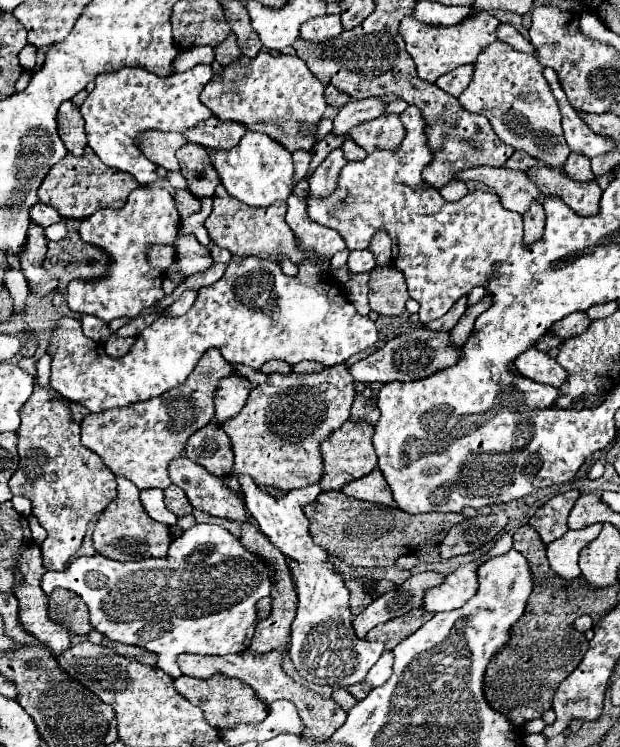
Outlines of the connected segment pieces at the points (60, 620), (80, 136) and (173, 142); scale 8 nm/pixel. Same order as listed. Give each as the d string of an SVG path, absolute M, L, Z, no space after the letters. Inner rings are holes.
M55 589L49 597L49 619L65 627L71 635L87 635L93 627L83 599L67 589Z
M65 101L59 107L57 113L57 133L61 141L65 143L67 151L75 157L81 157L87 147L87 137L83 129L83 117L79 113L79 107L75 107L71 101Z
M147 131L135 137L135 145L141 149L141 153L151 160L155 165L179 171L179 163L175 159L175 149L185 145L183 135L179 133L161 133L161 131Z

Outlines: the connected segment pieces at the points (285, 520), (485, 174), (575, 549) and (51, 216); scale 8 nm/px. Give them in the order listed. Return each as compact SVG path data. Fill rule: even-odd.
M233 473L233 477L239 481L245 505L251 513L251 517L259 523L261 533L291 561L297 563L297 567L291 569L291 579L297 591L297 615L291 625L291 645L289 655L297 669L297 673L305 681L319 681L319 685L331 685L331 687L349 687L355 683L361 683L369 669L377 663L381 657L385 645L371 645L357 639L353 625L351 625L351 609L349 609L349 591L337 573L337 567L329 563L329 555L323 547L315 545L307 531L307 517L303 513L303 505L309 501L315 501L315 497L321 493L321 487L307 485L295 491L289 491L285 497L271 497L269 493L261 491L249 475Z
M475 167L475 169L463 169L455 173L455 181L481 181L487 187L491 187L499 197L505 209L525 215L529 205L539 199L541 191L537 185L527 177L525 171L513 171L507 167Z
M603 523L585 527L585 529L579 531L579 535L575 535L575 531L567 531L567 535L563 535L563 539L553 541L547 547L547 557L549 557L551 569L557 575L561 575L563 579L575 579L575 577L579 577L581 575L581 569L577 565L579 553L581 553L581 549L589 541L593 541L599 535L601 527L603 527Z
M39 203L39 205L35 205L35 209L31 209L31 219L35 223L39 223L41 227L49 227L53 223L59 223L63 217L57 213L57 209Z

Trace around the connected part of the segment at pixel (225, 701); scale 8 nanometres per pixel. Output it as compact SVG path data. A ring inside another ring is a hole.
M215 674L209 679L191 679L191 677L181 675L179 679L175 679L173 685L179 695L183 695L193 705L201 707L203 717L213 727L227 727L227 725L237 725L237 723L261 723L267 717L267 707L261 701L257 701L249 685L243 685L243 681L237 678Z

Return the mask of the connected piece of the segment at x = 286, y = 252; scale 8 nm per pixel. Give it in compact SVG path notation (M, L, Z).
M219 185L213 195L213 211L205 219L205 229L209 231L209 237L215 245L231 251L231 255L237 255L237 257L271 259L277 263L281 261L281 257L287 257L295 265L301 265L305 259L315 261L315 253L299 249L293 231L285 223L285 211L287 211L285 201L275 201L269 207L251 207L231 197L227 189Z

